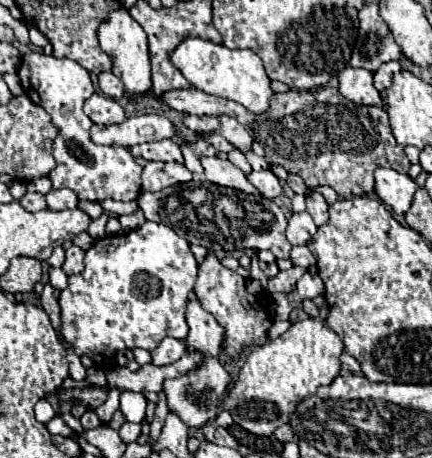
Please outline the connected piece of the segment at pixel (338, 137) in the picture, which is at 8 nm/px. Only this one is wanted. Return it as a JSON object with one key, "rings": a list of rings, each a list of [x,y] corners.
{"rings":[[[194,87],[172,89],[162,95],[148,91],[146,97],[158,99],[160,103],[180,113],[216,117],[224,113],[238,119],[254,135],[254,141],[264,145],[266,161],[270,165],[280,165],[288,173],[300,175],[310,189],[318,185],[328,185],[346,199],[374,191],[376,167],[392,167],[400,173],[408,173],[410,167],[410,161],[404,155],[404,147],[394,141],[386,111],[382,107],[356,105],[342,97],[340,91],[334,87],[324,87],[320,93],[298,89],[274,93],[270,109],[260,115],[250,113],[246,107],[234,101],[202,93]]]}

